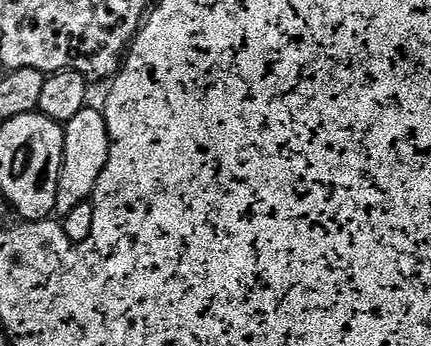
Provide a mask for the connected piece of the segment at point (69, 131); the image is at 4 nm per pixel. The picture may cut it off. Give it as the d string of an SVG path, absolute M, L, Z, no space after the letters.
M88 107L77 111L73 119L63 125L63 166L57 179L57 203L55 213L60 218L67 217L69 211L81 207L81 203L91 201L95 195L97 179L101 179L101 171L105 171L105 163L109 163L109 127L102 108Z

